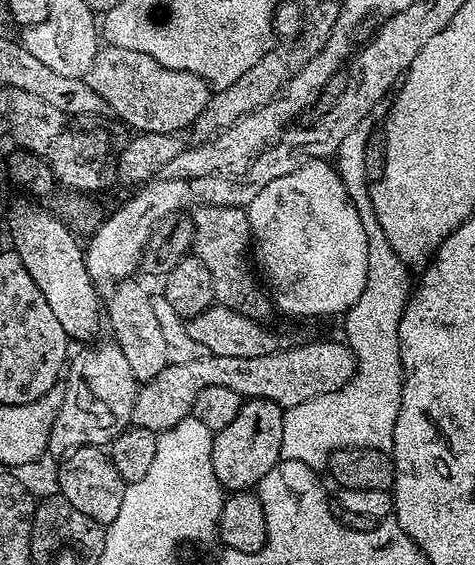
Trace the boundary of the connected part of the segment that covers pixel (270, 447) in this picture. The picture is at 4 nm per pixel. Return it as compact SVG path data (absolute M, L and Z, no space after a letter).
M271 405L266 409L268 411L256 417L255 423L239 417L214 432L211 440L211 474L220 488L231 493L255 489L270 471L272 474L276 470L281 459L284 408Z

